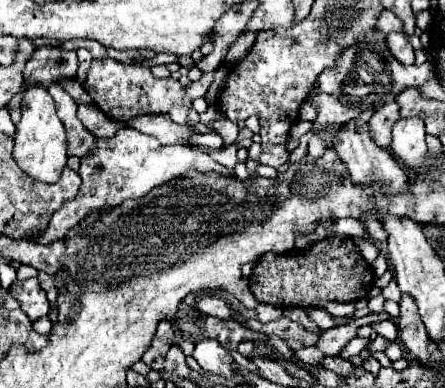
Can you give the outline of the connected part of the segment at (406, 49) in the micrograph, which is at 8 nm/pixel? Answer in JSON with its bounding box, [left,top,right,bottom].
[387,32,415,64]

